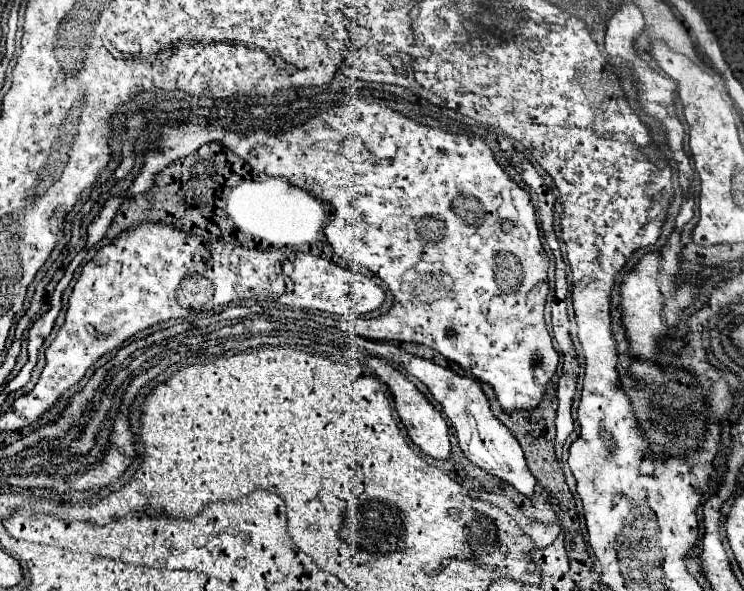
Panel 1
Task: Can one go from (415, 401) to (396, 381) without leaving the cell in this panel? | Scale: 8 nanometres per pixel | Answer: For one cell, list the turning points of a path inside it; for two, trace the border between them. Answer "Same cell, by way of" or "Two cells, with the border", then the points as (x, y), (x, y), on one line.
Same cell, by way of (403, 394)

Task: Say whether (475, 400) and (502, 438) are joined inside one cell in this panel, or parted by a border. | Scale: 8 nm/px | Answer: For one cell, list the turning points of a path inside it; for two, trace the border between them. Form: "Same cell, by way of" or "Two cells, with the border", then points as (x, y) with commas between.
Same cell, by way of (483, 419)

